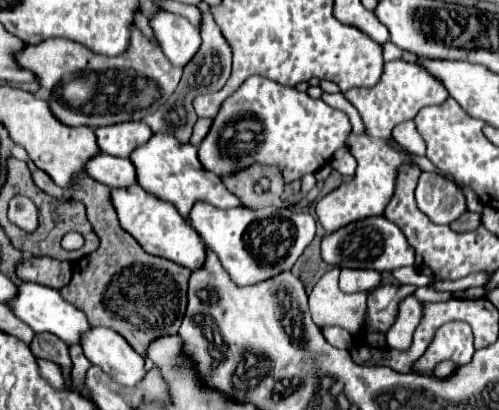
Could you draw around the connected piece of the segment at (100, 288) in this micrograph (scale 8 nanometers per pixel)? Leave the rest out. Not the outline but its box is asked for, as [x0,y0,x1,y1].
[27,161,191,355]

